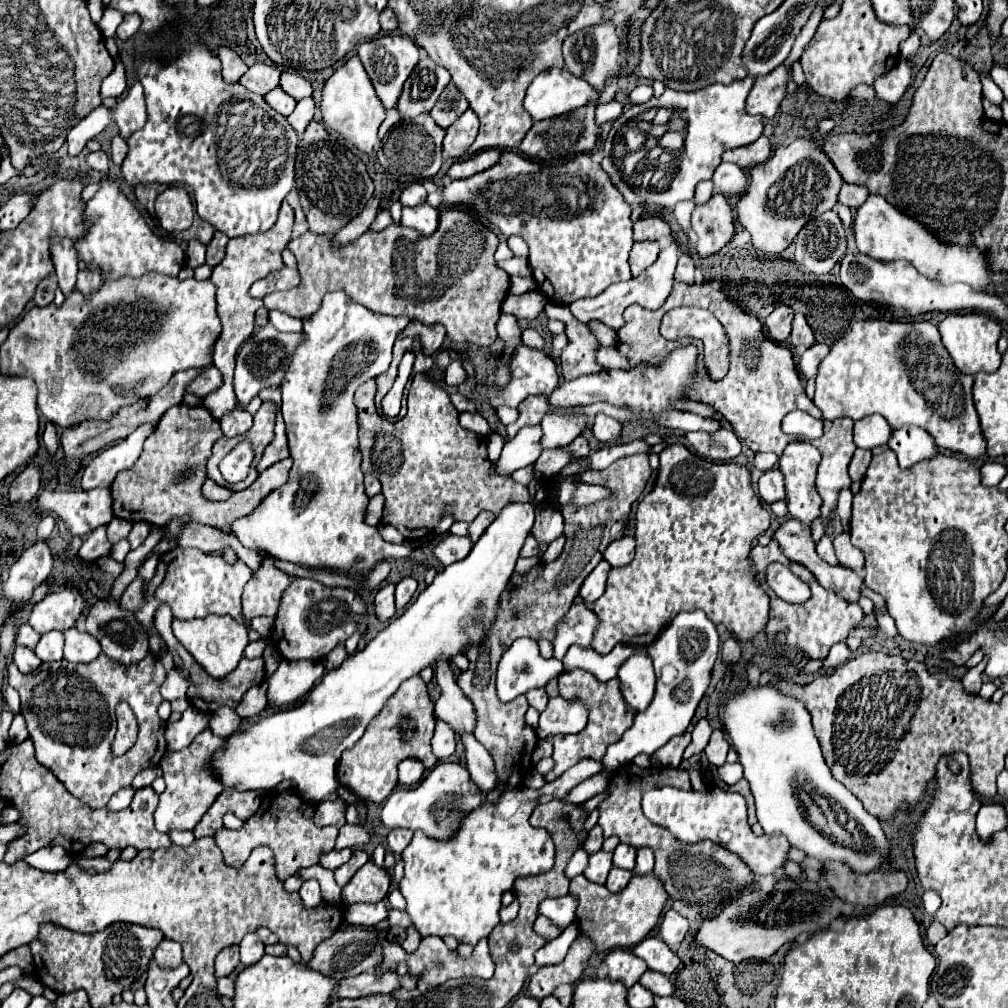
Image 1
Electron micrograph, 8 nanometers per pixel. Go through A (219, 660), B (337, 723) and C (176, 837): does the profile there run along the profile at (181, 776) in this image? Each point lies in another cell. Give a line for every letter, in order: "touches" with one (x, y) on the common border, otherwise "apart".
A: apart
B: touches (211, 770)
C: touches (180, 830)

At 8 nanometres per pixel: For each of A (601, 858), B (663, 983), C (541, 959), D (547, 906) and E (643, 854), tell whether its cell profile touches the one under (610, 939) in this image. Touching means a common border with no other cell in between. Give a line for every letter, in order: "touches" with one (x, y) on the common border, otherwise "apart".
A: touches (591, 880)
B: apart
C: touches (577, 925)
D: touches (577, 903)
E: touches (643, 874)

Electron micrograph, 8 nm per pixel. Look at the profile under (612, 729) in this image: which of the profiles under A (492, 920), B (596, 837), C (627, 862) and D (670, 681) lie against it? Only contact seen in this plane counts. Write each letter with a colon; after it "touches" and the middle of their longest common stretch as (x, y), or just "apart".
A: touches (572, 766)
B: apart
C: apart
D: touches (619, 738)

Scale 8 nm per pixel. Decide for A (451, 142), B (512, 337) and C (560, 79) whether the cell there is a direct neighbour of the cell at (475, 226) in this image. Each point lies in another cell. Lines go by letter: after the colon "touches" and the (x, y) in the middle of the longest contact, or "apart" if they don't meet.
A: apart
B: touches (496, 329)
C: apart

